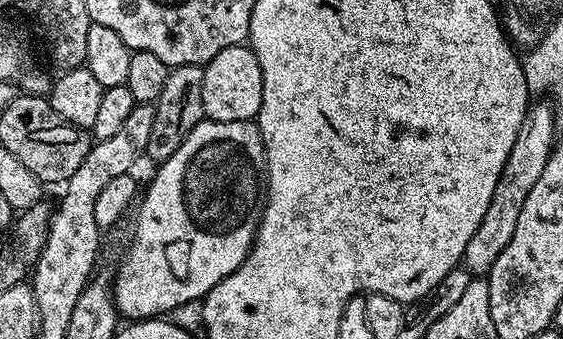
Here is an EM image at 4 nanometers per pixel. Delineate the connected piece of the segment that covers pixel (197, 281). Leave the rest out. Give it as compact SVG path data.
M202 121L156 168L149 188L140 200L141 212L133 227L133 240L125 251L125 260L112 276L113 301L126 320L140 321L165 317L184 302L204 300L205 294L223 277L235 273L249 255L257 236L257 226L265 212L265 150L261 134L253 121Z

